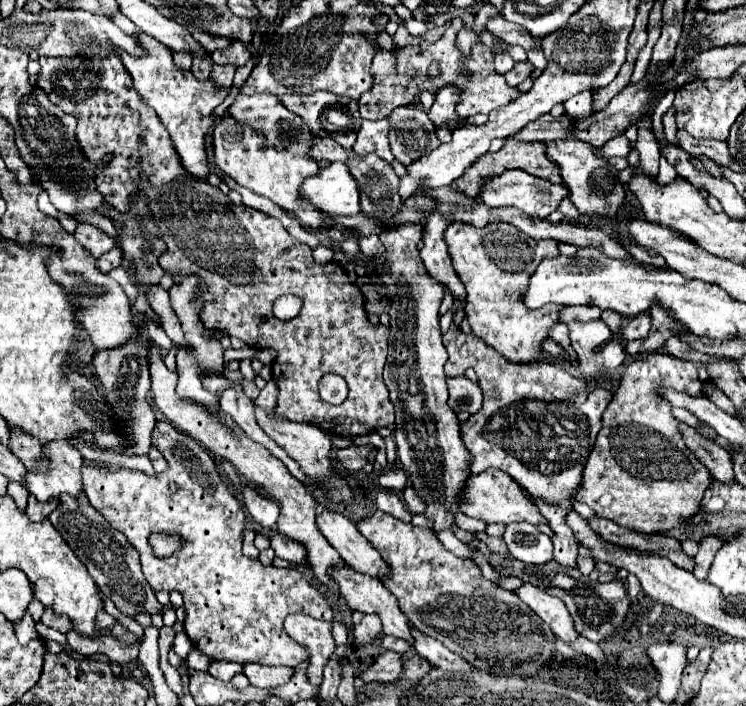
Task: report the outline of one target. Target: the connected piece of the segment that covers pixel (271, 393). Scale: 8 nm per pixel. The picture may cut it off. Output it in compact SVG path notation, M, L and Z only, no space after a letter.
M270 380L270 382L266 384L266 388L260 392L260 396L256 398L254 404L260 406L260 408L264 408L266 412L272 412L274 406L276 406L276 400L278 400L278 388L276 388L276 382Z

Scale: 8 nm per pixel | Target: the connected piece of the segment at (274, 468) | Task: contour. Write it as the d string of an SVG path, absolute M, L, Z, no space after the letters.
M152 346L150 348L150 376L152 376L152 400L154 404L160 408L162 416L172 422L178 430L182 430L184 434L188 434L190 438L194 438L196 442L200 442L208 452L222 456L224 460L228 460L230 464L236 466L236 470L250 482L254 482L258 488L262 488L272 500L278 502L280 506L280 518L278 518L278 532L284 534L290 540L300 542L306 548L306 560L310 564L310 568L314 570L316 578L328 586L328 590L332 590L334 594L340 596L340 588L338 584L332 580L330 570L332 568L344 568L344 560L340 558L340 554L328 544L328 540L318 532L316 528L316 508L318 508L318 500L310 494L308 488L304 488L304 484L300 484L300 480L296 480L288 468L284 468L284 464L280 460L276 460L262 444L252 442L232 420L232 416L228 416L226 412L208 412L202 406L190 402L190 400L180 400L176 394L176 380L178 374L170 372L162 358L160 358L160 348Z

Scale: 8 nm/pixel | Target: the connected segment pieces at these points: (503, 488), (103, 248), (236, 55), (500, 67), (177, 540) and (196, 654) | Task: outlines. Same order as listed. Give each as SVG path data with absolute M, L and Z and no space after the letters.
M488 468L482 474L472 474L466 482L466 490L462 494L462 510L466 516L470 518L478 518L486 524L514 524L514 522L528 522L528 524L544 524L544 516L540 516L540 510L536 508L536 504L532 504L532 498L526 494L526 490L516 484L516 480L512 480L508 474L496 470L496 468Z
M78 224L74 236L96 258L116 246L116 240L112 236L104 236L104 232L96 232L92 224Z
M236 40L236 42L234 42L230 48L226 48L226 50L216 50L216 52L212 52L212 60L216 60L216 64L234 64L236 68L244 66L250 58L252 58L250 50L246 50L246 46L244 46L240 40Z
M496 54L494 64L496 64L496 72L498 72L498 74L506 74L506 72L512 70L514 60L512 60L508 54Z
M152 532L152 536L148 538L148 544L152 544L152 550L158 558L168 558L182 548L182 536L166 534L166 532Z
M193 648L187 656L187 664L191 669L207 672L210 666L210 659L197 648Z

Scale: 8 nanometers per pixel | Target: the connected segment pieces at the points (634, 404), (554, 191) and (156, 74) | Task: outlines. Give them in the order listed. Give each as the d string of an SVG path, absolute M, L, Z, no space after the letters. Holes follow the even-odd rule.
M652 352L648 356L636 356L634 360L628 360L624 366L624 372L620 376L618 388L614 392L612 402L604 410L602 416L602 430L596 436L596 444L588 456L588 464L584 468L584 480L582 488L576 494L576 500L586 502L600 518L614 520L616 524L624 528L632 528L644 534L664 534L672 528L692 528L688 520L692 520L694 514L700 514L704 492L708 490L708 484L712 484L712 474L692 452L688 452L688 446L684 444L684 438L680 436L680 420L674 418L668 400L656 392L656 388L674 388L678 392L688 392L688 396L704 396L706 398L706 384L700 382L696 364L686 360L676 360L674 356Z
M508 170L502 172L500 176L492 176L492 180L486 180L484 184L484 192L480 192L478 200L488 204L490 208L502 208L502 206L514 206L518 210L522 210L528 216L540 216L540 218L548 218L548 214L552 214L558 204L568 196L568 190L564 184L552 184L548 180L536 178L524 170Z
M140 32L140 36L136 40L146 50L144 58L130 56L122 50L118 52L126 70L130 72L130 76L134 80L134 88L144 98L144 104L154 108L156 114L160 116L160 120L166 126L170 140L176 148L180 164L186 168L186 172L190 172L198 180L208 180L210 168L208 168L208 154L206 154L206 134L214 126L212 112L218 104L224 102L224 98L228 96L228 90L216 94L214 84L210 80L206 80L206 82L196 80L192 76L192 72L188 72L192 66L190 54L186 54L186 52L172 54L168 48L164 48L164 44L160 44L152 36L146 36L144 32ZM172 56L174 56L174 60L172 60ZM178 66L186 72L182 72Z

